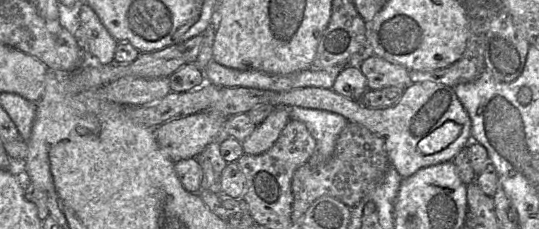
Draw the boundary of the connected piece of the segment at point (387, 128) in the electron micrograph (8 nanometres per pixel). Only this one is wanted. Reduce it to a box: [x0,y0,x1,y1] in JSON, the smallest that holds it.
[269,83,471,178]

